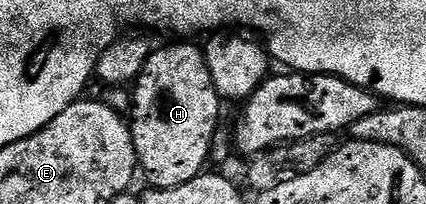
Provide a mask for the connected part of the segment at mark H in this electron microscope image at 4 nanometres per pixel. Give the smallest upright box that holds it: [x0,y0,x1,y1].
[128,42,224,188]

